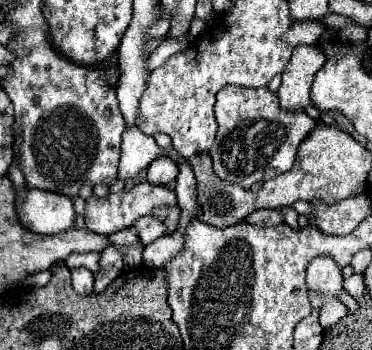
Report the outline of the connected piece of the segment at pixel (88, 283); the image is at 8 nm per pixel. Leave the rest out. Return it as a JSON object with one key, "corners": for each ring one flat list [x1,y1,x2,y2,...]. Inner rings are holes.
{"corners":[[72,268,72,288,78,296,88,296,92,294,94,288,94,274,86,268]]}

